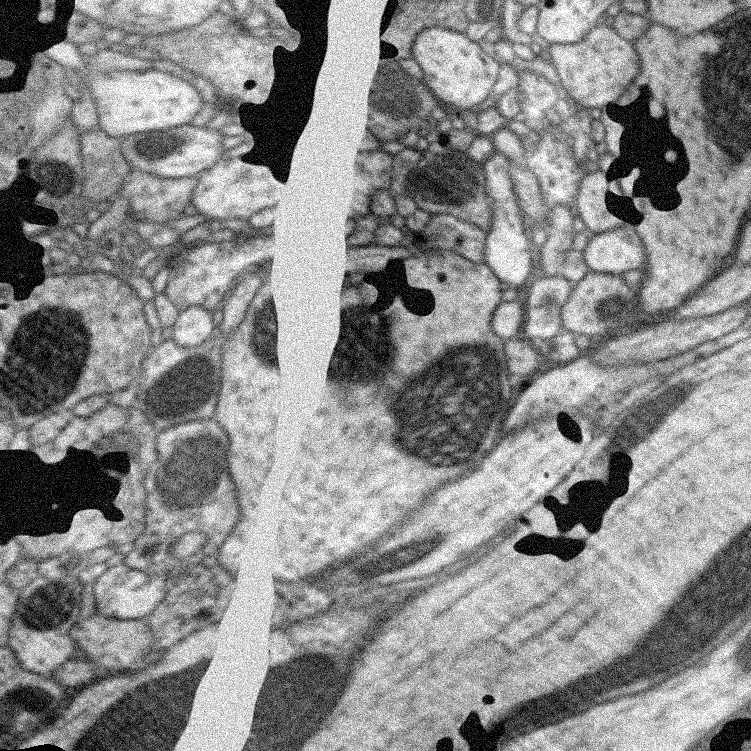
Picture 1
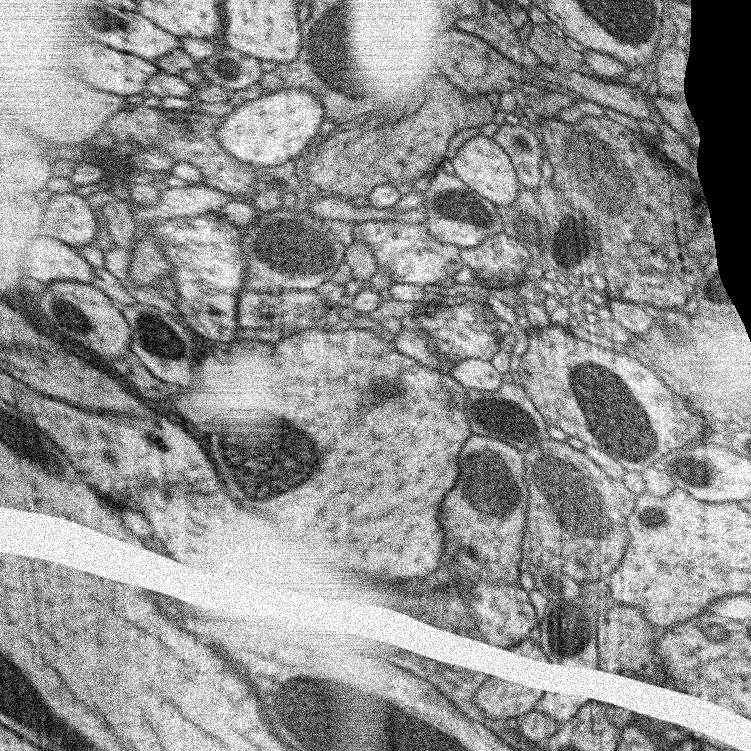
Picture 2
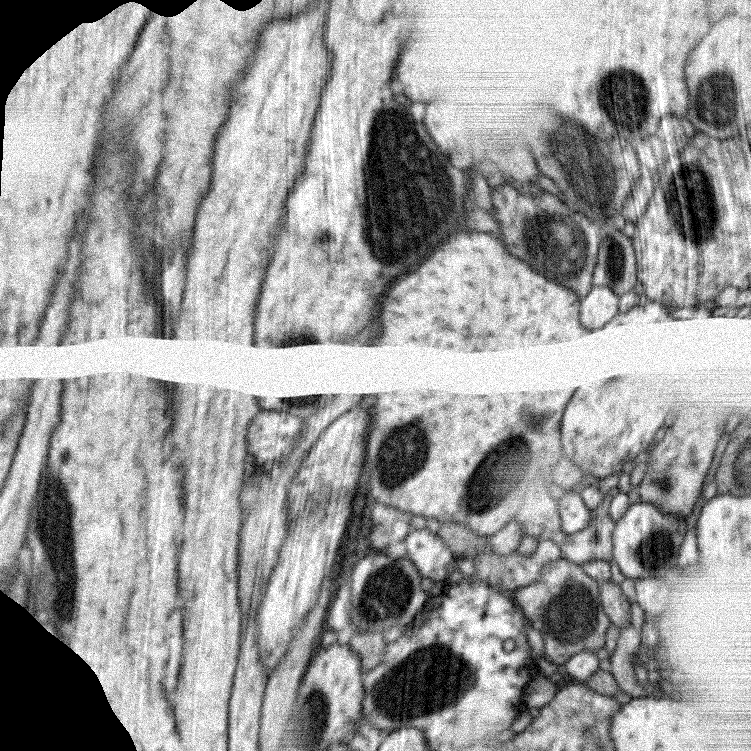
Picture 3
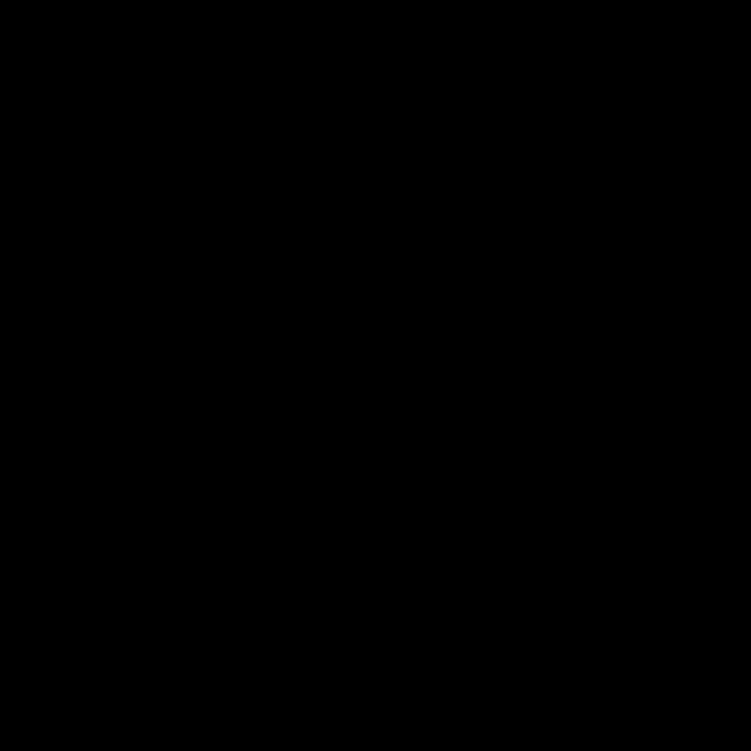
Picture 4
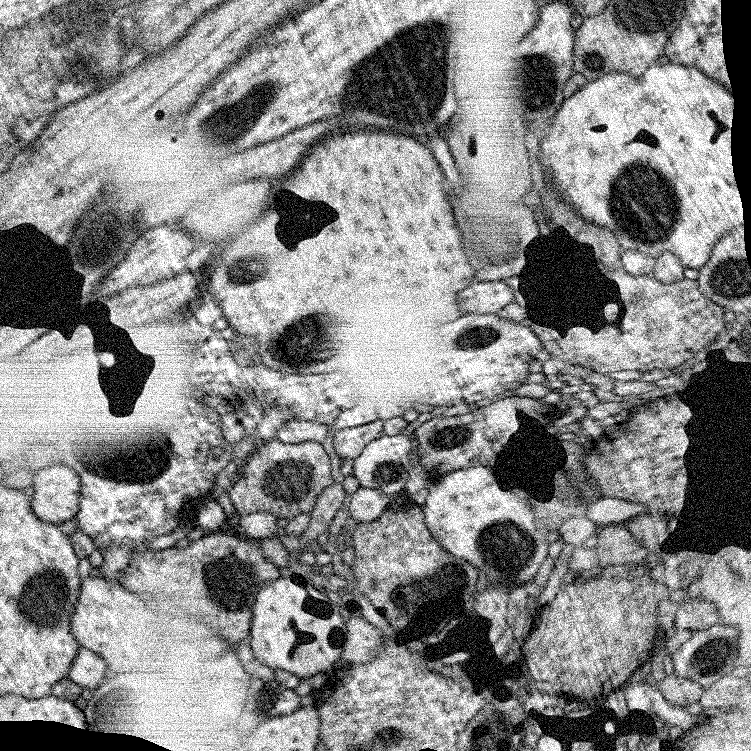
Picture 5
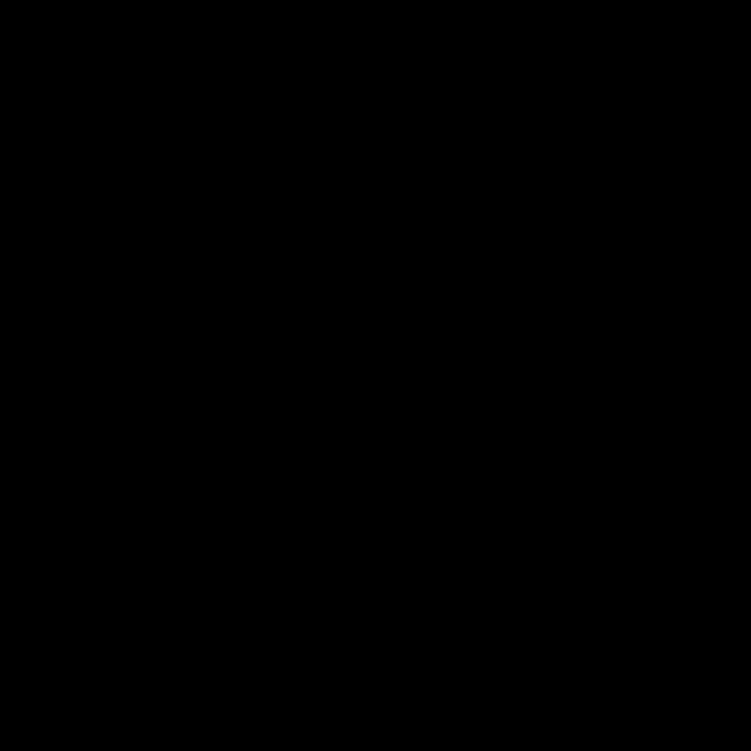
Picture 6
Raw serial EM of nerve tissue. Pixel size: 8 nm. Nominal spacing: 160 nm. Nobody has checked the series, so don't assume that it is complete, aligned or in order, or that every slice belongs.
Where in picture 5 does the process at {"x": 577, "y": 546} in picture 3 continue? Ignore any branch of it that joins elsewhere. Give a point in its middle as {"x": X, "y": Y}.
{"x": 347, "y": 442}

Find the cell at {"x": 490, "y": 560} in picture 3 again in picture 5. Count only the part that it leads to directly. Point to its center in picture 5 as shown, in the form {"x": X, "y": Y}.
{"x": 294, "y": 430}

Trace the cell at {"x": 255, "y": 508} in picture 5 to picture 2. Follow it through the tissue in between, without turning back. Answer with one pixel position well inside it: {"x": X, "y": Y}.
{"x": 289, "y": 255}

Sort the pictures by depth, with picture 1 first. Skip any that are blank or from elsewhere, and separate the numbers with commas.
1, 2, 3, 5

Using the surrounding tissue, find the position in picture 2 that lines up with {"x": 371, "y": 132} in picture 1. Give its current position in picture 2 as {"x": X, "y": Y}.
{"x": 361, "y": 198}

